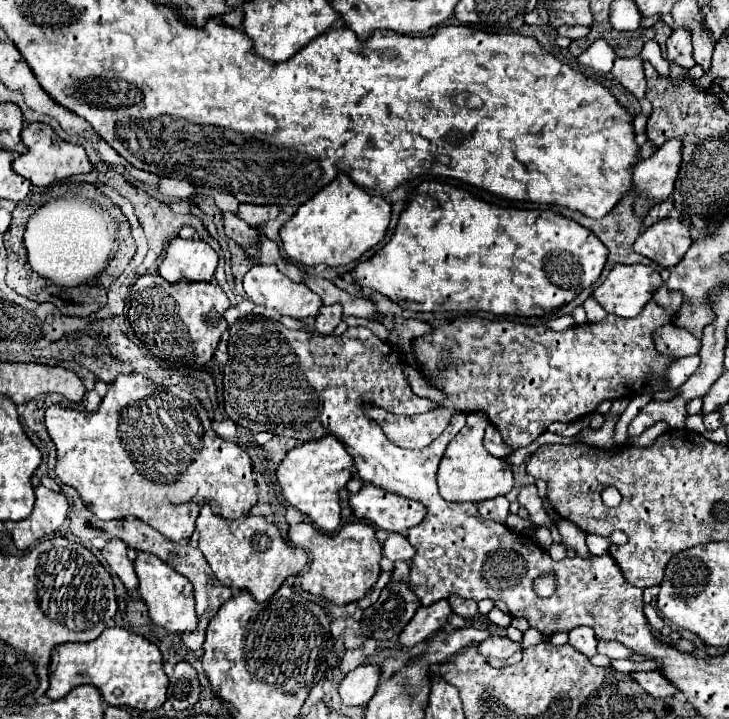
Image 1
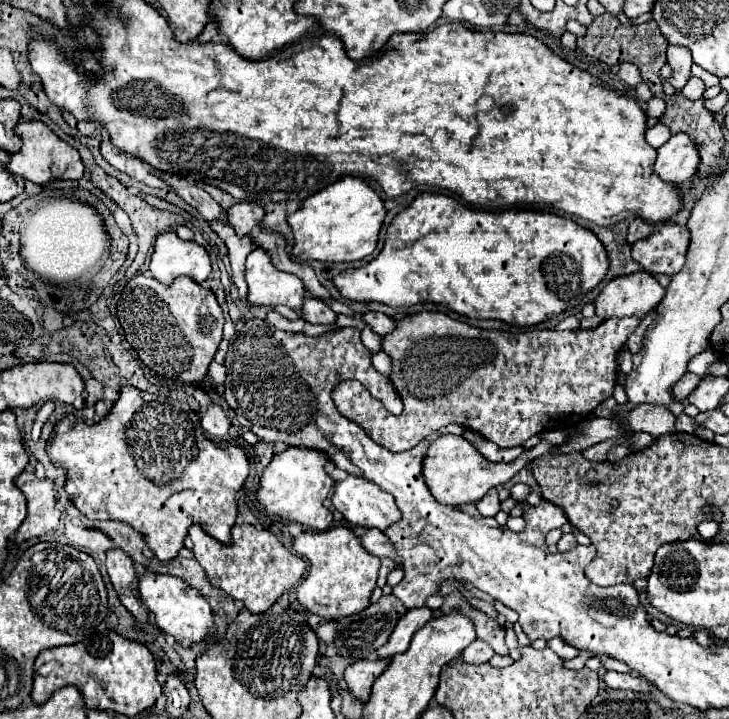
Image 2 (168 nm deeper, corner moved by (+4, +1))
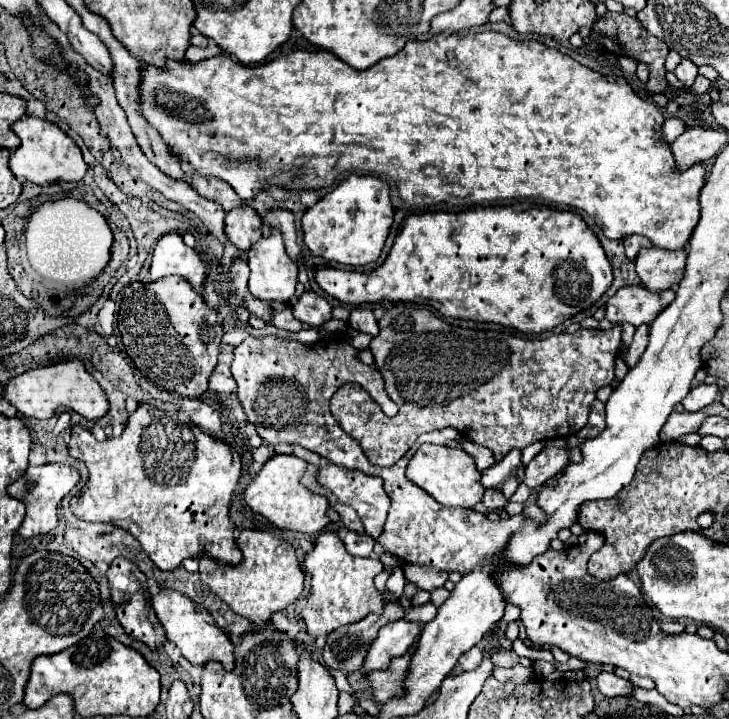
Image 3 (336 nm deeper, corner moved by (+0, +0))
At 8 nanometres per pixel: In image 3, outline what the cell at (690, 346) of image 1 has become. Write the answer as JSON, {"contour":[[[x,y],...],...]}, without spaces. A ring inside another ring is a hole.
{"contour":[[[640,325],[640,327],[636,327],[634,341],[632,341],[630,349],[628,349],[628,355],[624,357],[624,361],[626,361],[626,365],[628,365],[628,367],[636,365],[636,361],[638,361],[638,359],[640,359],[640,355],[644,353],[646,345],[648,345],[648,325]]]}

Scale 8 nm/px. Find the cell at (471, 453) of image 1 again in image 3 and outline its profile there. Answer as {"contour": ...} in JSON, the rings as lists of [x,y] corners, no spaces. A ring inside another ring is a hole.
{"contour":[[[420,445],[408,463],[406,475],[416,485],[424,487],[444,507],[474,507],[482,501],[482,495],[486,491],[480,483],[482,475],[476,469],[476,461],[460,447]]]}

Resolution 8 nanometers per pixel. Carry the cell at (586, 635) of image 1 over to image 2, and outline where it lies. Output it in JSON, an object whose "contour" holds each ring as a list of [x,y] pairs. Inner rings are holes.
{"contour":[[[552,638],[552,640],[548,640],[548,648],[552,648],[562,660],[570,660],[570,658],[574,658],[574,656],[578,654],[578,650],[576,650],[574,646],[566,644],[566,642],[560,640],[560,638]]]}

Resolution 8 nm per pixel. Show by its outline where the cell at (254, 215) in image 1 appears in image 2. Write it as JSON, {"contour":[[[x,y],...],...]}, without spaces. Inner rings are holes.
{"contour":[[[238,202],[238,204],[234,204],[228,210],[228,218],[226,220],[236,230],[236,234],[242,238],[242,236],[248,236],[250,230],[262,222],[264,214],[266,214],[264,208],[260,208],[258,204]]]}

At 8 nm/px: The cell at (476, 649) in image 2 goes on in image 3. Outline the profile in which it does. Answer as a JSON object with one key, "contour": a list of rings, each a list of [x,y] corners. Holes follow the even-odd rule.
{"contour":[[[472,647],[468,653],[464,653],[462,657],[460,657],[460,667],[462,667],[462,671],[472,671],[472,669],[476,669],[480,663],[482,663],[482,659],[484,659],[484,653],[482,653],[482,649],[480,647]]]}

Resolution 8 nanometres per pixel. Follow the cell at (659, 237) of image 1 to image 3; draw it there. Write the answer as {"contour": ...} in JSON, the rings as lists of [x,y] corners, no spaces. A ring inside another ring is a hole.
{"contour":[[[644,247],[636,257],[636,273],[642,279],[642,285],[650,291],[664,291],[676,285],[684,277],[686,267],[686,249],[660,249],[660,247]]]}

